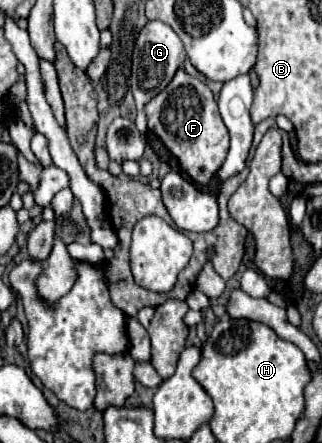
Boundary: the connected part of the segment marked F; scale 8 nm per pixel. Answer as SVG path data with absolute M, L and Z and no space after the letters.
M181 67L175 73L173 81L165 87L165 91L145 105L145 115L149 131L153 131L163 141L163 145L179 159L181 169L197 185L207 185L223 165L230 144L227 127L219 117L217 101L211 89Z

